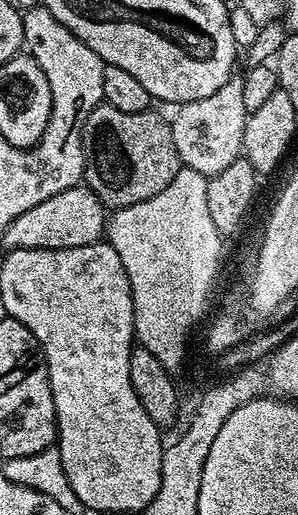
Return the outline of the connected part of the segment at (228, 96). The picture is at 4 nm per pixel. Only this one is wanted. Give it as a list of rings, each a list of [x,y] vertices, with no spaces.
[[[233,73],[213,96],[183,103],[176,108],[177,113],[170,120],[171,132],[179,160],[186,168],[211,178],[240,158],[249,114],[245,109],[244,91],[244,74]]]

